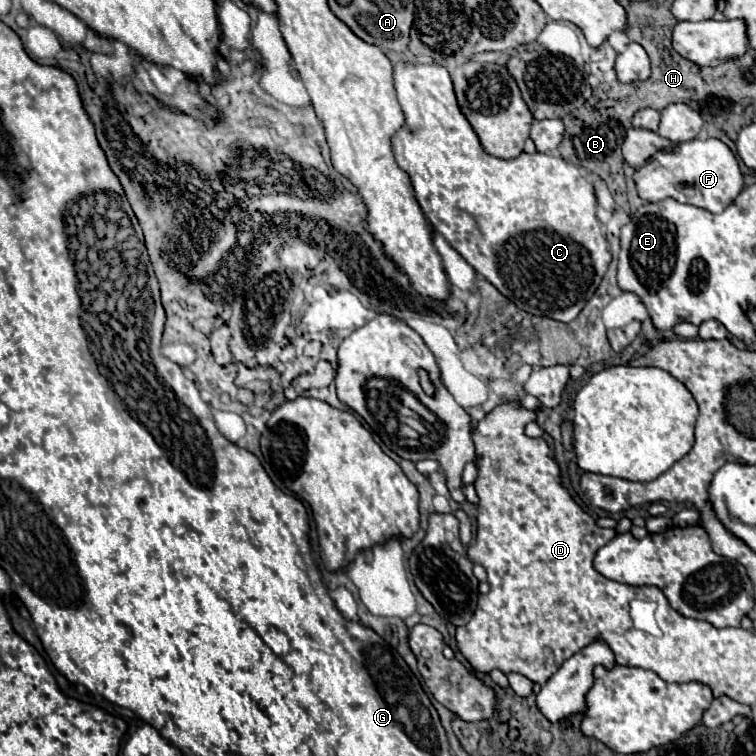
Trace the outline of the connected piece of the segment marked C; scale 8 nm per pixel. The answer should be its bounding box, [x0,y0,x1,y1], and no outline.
[393,64,611,322]

